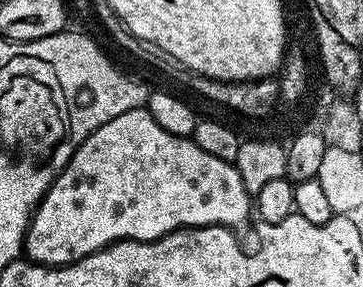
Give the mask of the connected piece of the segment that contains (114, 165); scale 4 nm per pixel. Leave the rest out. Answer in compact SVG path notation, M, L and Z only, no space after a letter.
M148 108L123 112L123 116L115 116L115 120L107 120L103 128L91 132L87 140L78 146L76 152L71 156L71 160L59 172L59 176L49 186L49 190L41 197L41 203L33 211L32 218L29 219L29 230L25 233L25 244L23 254L30 262L37 263L38 266L69 266L73 262L83 260L95 252L102 250L104 246L110 246L113 242L126 242L135 240L136 242L154 242L156 238L167 236L176 230L183 230L190 226L228 226L238 228L245 221L251 218L251 195L248 188L243 184L239 176L236 165L227 160L219 160L219 156L210 156L208 152L203 152L199 144L193 142L192 137L180 138L167 128L159 128L151 116Z

